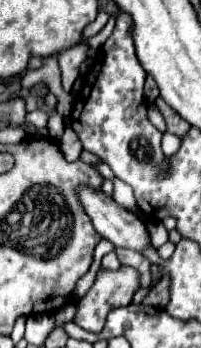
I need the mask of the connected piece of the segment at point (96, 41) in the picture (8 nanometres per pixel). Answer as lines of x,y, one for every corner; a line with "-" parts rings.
111,16
102,30
90,38
84,39
81,43
86,44
90,48
99,49
105,44
107,38
112,34
116,24
116,17

